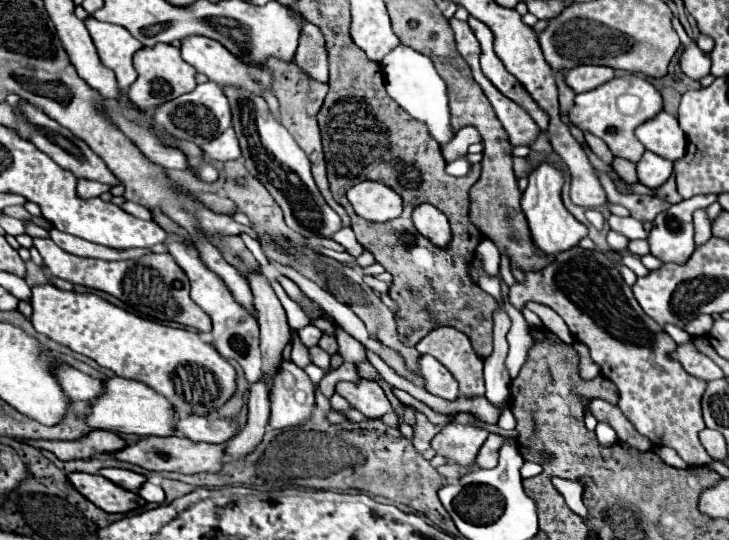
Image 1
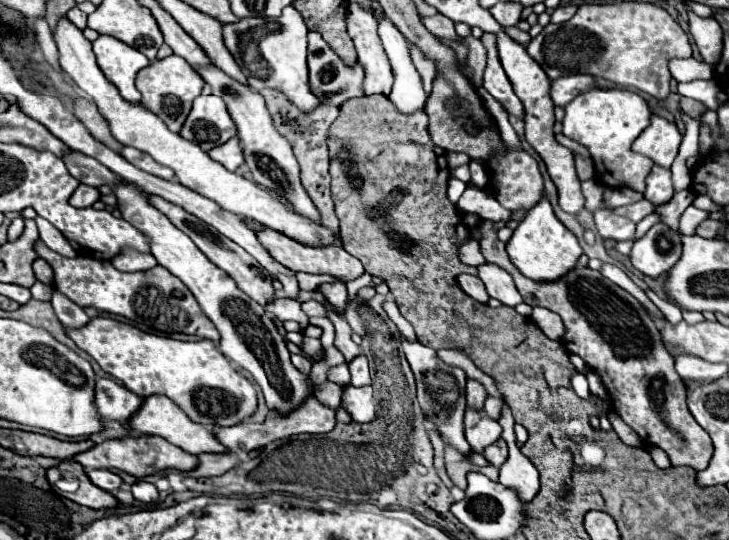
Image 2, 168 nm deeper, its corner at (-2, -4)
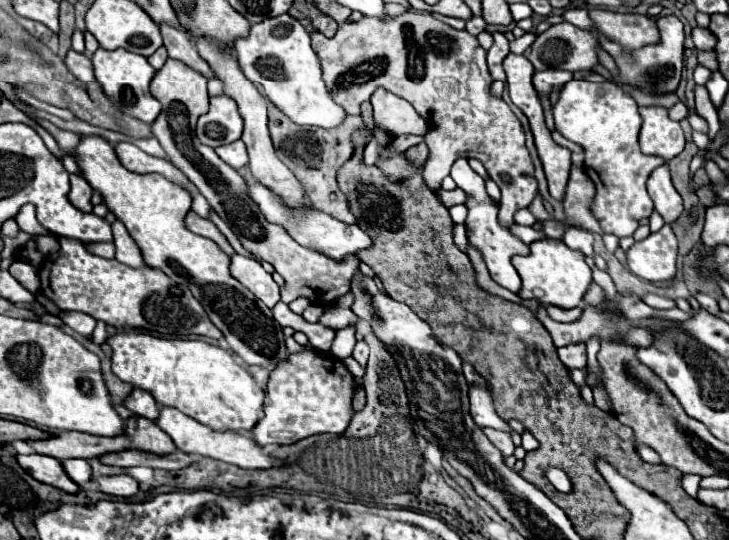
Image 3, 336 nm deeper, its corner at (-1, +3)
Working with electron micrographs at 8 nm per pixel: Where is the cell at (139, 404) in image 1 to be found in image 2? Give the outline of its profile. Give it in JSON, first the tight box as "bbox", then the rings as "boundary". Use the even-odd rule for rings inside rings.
{"bbox":[125,395,225,455],"boundary":[[[151,395],[151,397],[143,397],[141,403],[141,411],[137,411],[137,415],[133,415],[133,419],[125,421],[129,425],[129,429],[135,435],[159,435],[163,439],[167,439],[169,443],[185,449],[187,453],[199,455],[199,453],[223,453],[225,447],[213,437],[211,429],[199,423],[193,423],[177,405],[173,405],[173,401],[165,395]]]}

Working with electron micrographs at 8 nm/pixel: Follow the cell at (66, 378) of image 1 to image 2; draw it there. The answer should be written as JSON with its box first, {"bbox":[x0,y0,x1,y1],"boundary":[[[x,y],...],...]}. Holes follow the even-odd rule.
{"bbox":[95,379,141,421],"boundary":[[[97,379],[95,407],[103,419],[127,421],[141,405],[141,397],[113,379]]]}

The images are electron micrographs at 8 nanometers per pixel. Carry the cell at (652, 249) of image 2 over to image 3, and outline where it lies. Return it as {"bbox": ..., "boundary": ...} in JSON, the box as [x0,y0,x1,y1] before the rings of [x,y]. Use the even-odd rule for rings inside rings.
{"bbox":[628,224,678,282],"boundary":[[[666,224],[660,232],[636,242],[628,252],[628,268],[650,282],[664,282],[676,276],[678,242],[672,228]]]}

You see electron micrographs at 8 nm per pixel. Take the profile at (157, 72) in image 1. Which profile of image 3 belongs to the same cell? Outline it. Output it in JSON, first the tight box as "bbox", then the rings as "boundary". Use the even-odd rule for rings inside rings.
{"bbox":[150,58,358,306],"boundary":[[[172,58],[166,60],[166,64],[156,72],[150,84],[152,96],[162,104],[162,114],[152,124],[154,136],[168,152],[172,164],[176,164],[176,168],[180,168],[180,172],[184,172],[184,176],[188,176],[188,180],[196,184],[214,212],[230,226],[240,244],[252,256],[272,264],[274,270],[284,278],[284,288],[280,290],[282,302],[290,304],[296,298],[308,298],[314,306],[332,306],[336,300],[348,294],[350,280],[358,268],[356,258],[350,256],[338,262],[316,250],[304,248],[296,244],[292,236],[288,236],[286,228],[280,228],[278,224],[272,224],[264,216],[260,216],[260,208],[256,208],[248,192],[244,192],[244,178],[232,166],[224,164],[224,160],[220,160],[210,146],[202,146],[200,140],[196,140],[196,120],[204,112],[208,112],[206,82],[206,76],[188,68],[184,62]]]}

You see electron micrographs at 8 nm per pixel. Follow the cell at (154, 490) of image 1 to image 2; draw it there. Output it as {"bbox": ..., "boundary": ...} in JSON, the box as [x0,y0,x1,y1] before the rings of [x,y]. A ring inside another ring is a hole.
{"bbox":[131,481,159,503],"boundary":[[[145,481],[135,483],[131,487],[131,493],[141,503],[155,503],[155,501],[159,501],[159,489],[155,485],[151,485],[151,483],[145,483]]]}

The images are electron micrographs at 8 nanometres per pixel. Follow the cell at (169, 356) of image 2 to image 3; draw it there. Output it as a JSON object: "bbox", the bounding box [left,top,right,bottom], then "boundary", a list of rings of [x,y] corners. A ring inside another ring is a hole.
{"bbox":[108,330,264,432],"boundary":[[[132,330],[110,336],[108,344],[114,350],[114,374],[122,382],[150,392],[160,406],[176,408],[218,432],[248,432],[264,414],[264,390],[220,346],[202,340],[162,340],[150,334],[134,334]]]}

